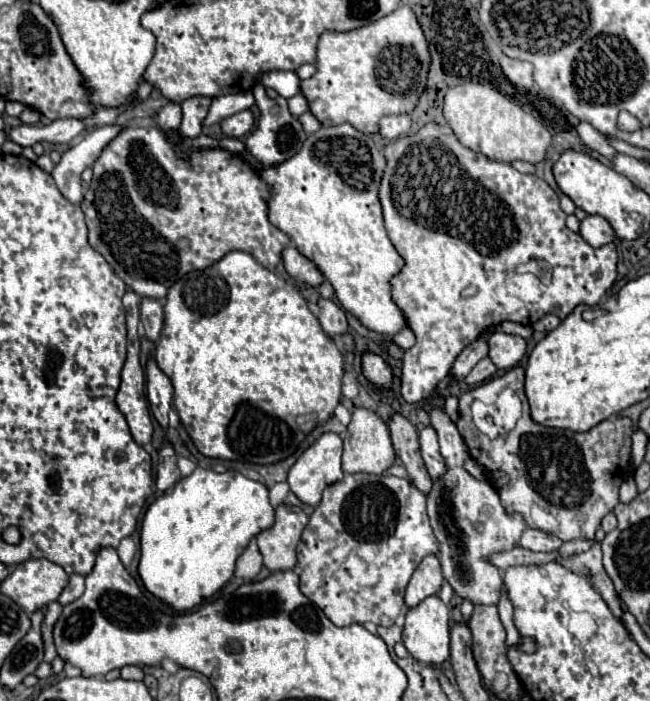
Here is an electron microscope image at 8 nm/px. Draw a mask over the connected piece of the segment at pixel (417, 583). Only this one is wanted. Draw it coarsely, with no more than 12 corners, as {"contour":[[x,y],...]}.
{"contour":[[424,557],[406,587],[406,607],[436,595],[440,561]]}

